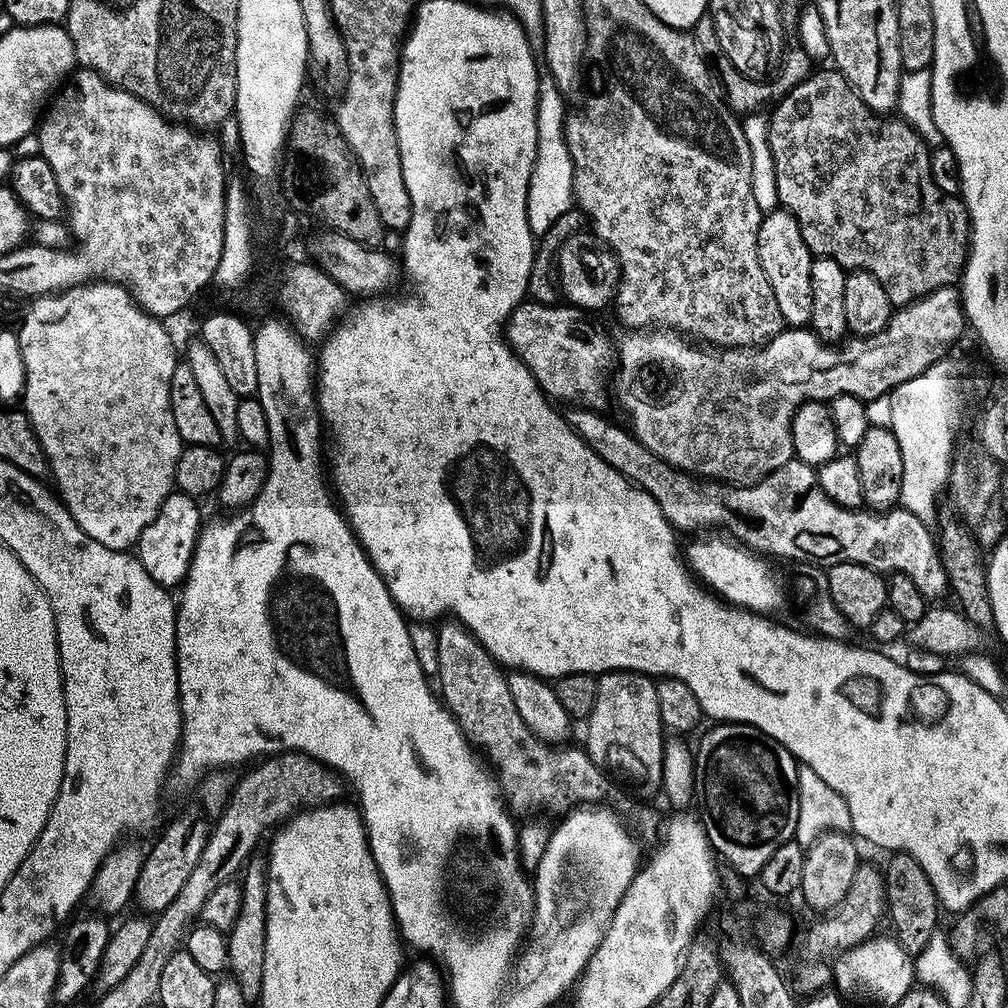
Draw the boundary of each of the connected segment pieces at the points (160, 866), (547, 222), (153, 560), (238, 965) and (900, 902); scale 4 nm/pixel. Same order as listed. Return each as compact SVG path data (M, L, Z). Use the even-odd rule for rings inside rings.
M199 807L188 808L177 820L168 824L168 829L157 838L144 853L142 870L138 870L138 882L134 895L134 904L141 913L159 914L178 898L178 890L182 890L182 882L190 878L194 866L198 866L198 858L202 858L202 850L208 841L210 820Z
M550 78L541 79L540 93L536 106L536 121L538 122L538 150L534 170L530 174L528 183L528 197L526 198L526 218L530 222L533 237L539 238L562 218L562 214L573 211L574 197L574 166L570 158L570 150L566 146L564 137L564 112L565 93L560 92Z
M174 490L162 502L154 522L142 530L140 541L136 543L135 555L142 562L146 574L154 578L163 588L175 589L174 586L183 585L188 578L188 567L192 561L192 555L196 549L196 539L200 537L202 519L200 520L200 508L195 499L187 496L185 492Z
M252 858L243 869L242 907L238 910L238 918L228 933L228 967L231 979L238 982L238 990L248 1002L260 999L262 990L262 970L266 966L266 890L268 889L268 870L263 859Z
M894 852L887 857L888 865L883 865L884 895L886 897L886 916L892 919L892 928L897 942L905 948L908 953L921 952L933 934L938 930L936 924L940 920L942 905L936 896L934 886L930 878L926 878L926 870L918 866L918 862L910 854L905 852Z

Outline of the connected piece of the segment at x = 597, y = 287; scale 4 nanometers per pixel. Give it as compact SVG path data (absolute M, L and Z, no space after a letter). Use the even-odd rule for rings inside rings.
M591 231L575 232L556 251L554 257L556 282L560 285L560 295L567 303L585 310L604 308L616 299L620 291L620 264L616 256Z

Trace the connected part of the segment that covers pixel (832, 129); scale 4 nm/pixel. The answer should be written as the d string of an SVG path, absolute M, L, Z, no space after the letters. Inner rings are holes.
M835 70L813 71L812 75L802 81L794 91L789 92L787 96L781 96L772 110L772 116L767 117L768 145L770 154L774 158L774 174L780 199L779 207L796 219L802 230L802 238L813 257L825 256L838 262L846 270L863 270L874 274L874 278L878 278L878 282L882 282L882 290L886 290L886 298L890 298L890 302L894 306L913 304L926 294L939 288L955 285L959 281L968 257L968 233L970 231L968 209L965 208L964 201L959 195L951 196L938 190L938 186L930 174L929 145L924 143L923 138L912 129L907 120L903 118L888 120L892 118L872 112L870 106L866 106L860 95L850 86L848 79Z

